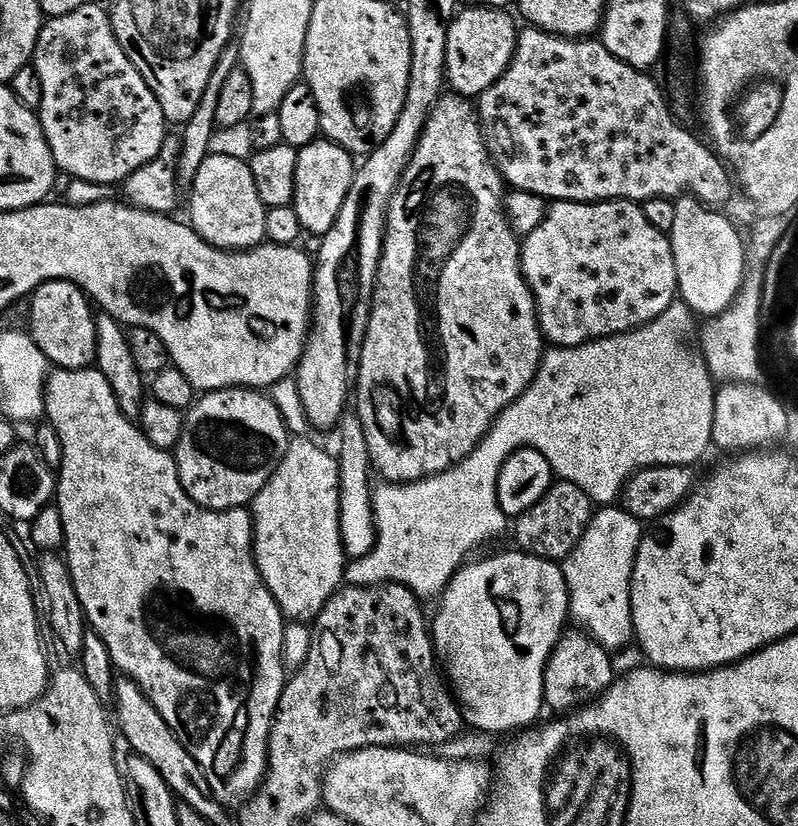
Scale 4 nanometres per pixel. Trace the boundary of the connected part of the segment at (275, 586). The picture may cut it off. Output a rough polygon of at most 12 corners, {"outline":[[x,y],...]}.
{"outline":[[278,488],[250,511],[252,550],[289,621],[346,580],[334,492]]}

